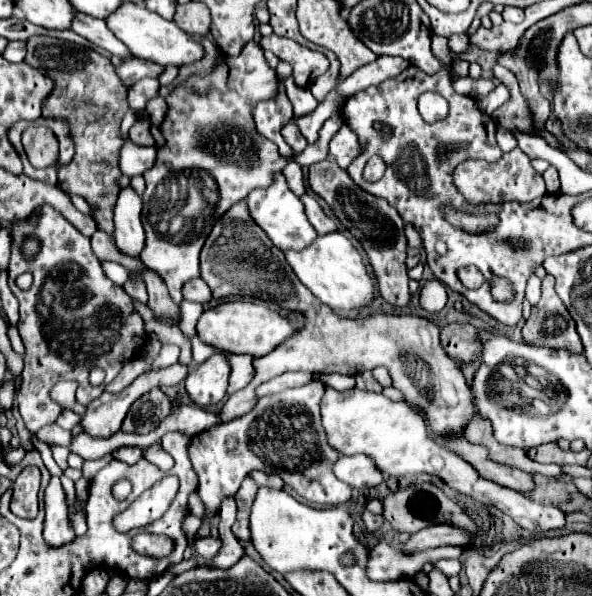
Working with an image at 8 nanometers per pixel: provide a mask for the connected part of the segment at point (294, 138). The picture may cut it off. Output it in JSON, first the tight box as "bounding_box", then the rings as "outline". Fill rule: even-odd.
{"bounding_box":[283,121,307,155],"outline":[[[289,121],[287,127],[283,127],[283,139],[295,149],[295,155],[299,155],[299,153],[307,147],[307,139],[303,139],[303,135],[301,135],[299,129],[293,125],[293,121]]]}

